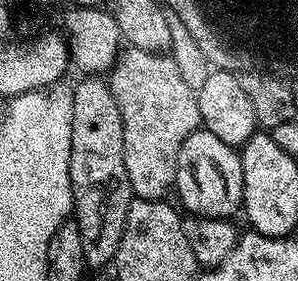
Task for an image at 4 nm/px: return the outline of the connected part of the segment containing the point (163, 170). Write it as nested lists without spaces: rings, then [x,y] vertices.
[[[127,47],[120,50],[118,59],[115,60],[114,67],[109,72],[109,82],[111,92],[117,101],[117,105],[121,109],[121,125],[123,126],[123,144],[125,145],[125,173],[129,173],[129,185],[131,186],[131,194],[136,199],[163,199],[166,191],[169,192],[175,186],[175,174],[179,168],[179,154],[181,153],[181,145],[185,141],[185,137],[189,137],[197,130],[200,130],[199,122],[199,100],[197,91],[194,86],[187,84],[187,79],[183,76],[183,71],[179,68],[179,63],[175,59],[170,59],[170,54],[160,53],[157,51],[142,51],[136,47]]]

